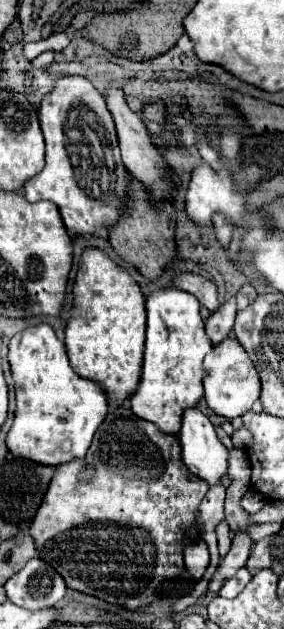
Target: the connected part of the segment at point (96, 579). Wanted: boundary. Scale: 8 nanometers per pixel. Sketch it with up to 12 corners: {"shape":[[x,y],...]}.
{"shape":[[128,407],[56,467],[30,535],[128,609],[200,541],[208,483]]}

